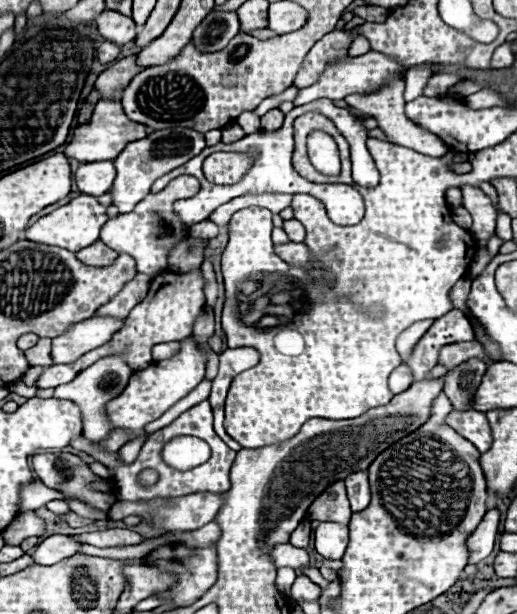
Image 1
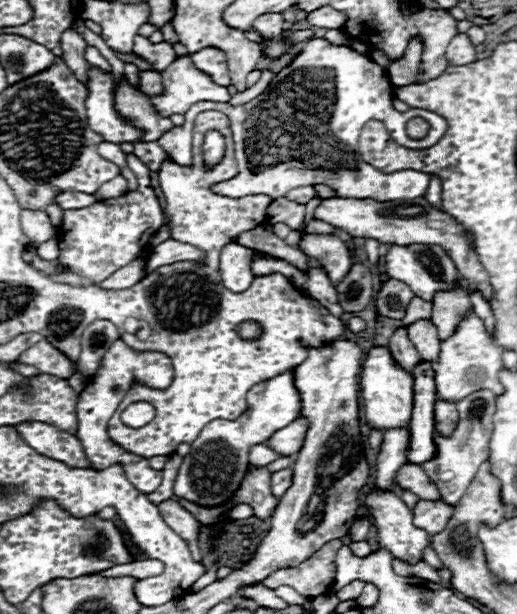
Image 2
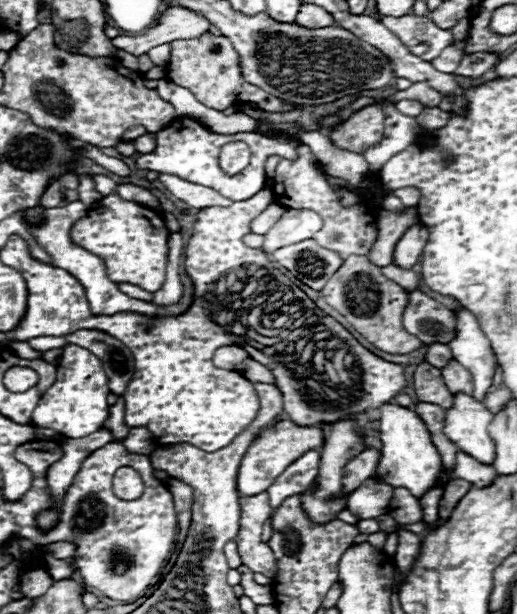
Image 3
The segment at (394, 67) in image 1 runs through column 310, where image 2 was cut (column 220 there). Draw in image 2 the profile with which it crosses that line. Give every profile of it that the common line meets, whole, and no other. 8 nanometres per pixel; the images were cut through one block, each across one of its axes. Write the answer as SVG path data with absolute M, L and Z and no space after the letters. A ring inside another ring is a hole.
M180 56L176 58L162 74L162 84L164 84L164 92L158 96L148 96L148 100L152 102L152 106L156 108L156 112L164 118L170 118L172 114L186 114L188 108L200 100L212 100L212 102L228 102L230 100L230 92L226 86L220 86L212 80L210 74L198 70L192 62L192 56Z

